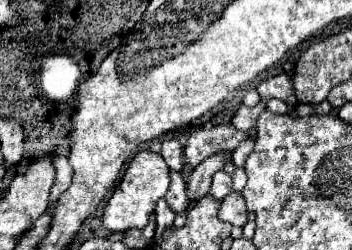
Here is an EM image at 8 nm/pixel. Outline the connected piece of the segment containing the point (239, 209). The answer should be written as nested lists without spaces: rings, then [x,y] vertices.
[[[231,192],[229,196],[225,196],[221,200],[219,218],[233,224],[233,226],[245,226],[247,208],[245,208],[245,200],[243,200],[243,196],[239,192]]]

